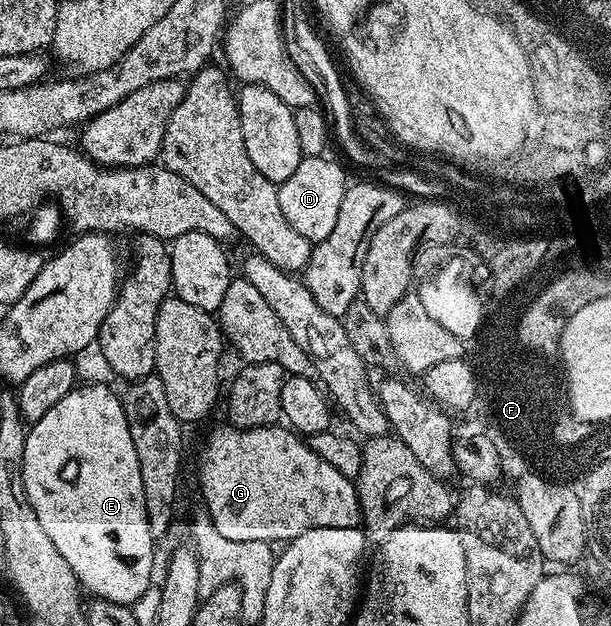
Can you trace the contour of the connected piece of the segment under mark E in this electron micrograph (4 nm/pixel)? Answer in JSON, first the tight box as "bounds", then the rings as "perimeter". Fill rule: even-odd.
{"bounds":[24,385,156,607],"perimeter":[[[84,385],[74,388],[66,399],[58,399],[42,419],[31,422],[27,430],[26,451],[24,452],[24,478],[26,479],[26,495],[30,495],[30,507],[34,507],[34,515],[42,523],[42,531],[53,541],[54,547],[70,563],[70,571],[80,580],[85,590],[92,592],[93,598],[118,603],[129,607],[135,606],[136,600],[148,589],[152,581],[152,564],[156,561],[154,538],[150,531],[150,523],[146,519],[146,495],[142,495],[142,471],[138,467],[138,451],[134,451],[134,439],[130,439],[130,427],[124,414],[124,403],[119,396],[116,397],[104,385]]]}

